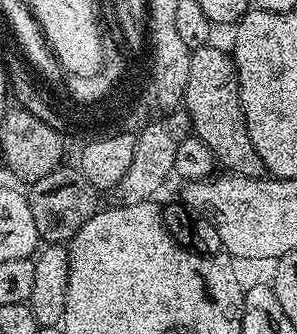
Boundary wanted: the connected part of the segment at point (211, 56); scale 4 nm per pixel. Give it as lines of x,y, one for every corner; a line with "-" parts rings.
215,46
198,48
190,58
190,82
186,82
183,111
188,113
191,131
212,151
213,161
220,164
225,173
233,176
254,178
265,175
262,158
250,142
246,122
240,105
240,83
236,73
236,63
231,55

